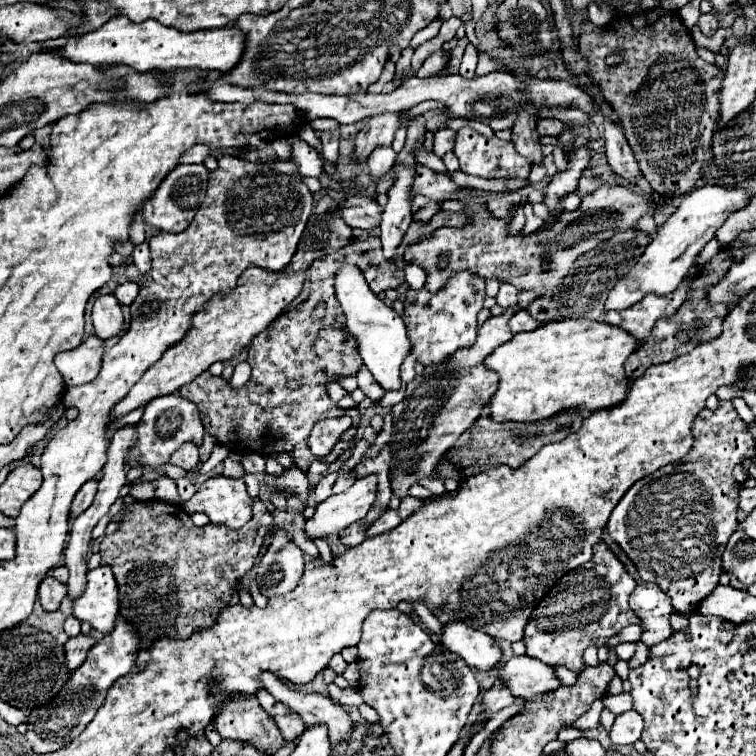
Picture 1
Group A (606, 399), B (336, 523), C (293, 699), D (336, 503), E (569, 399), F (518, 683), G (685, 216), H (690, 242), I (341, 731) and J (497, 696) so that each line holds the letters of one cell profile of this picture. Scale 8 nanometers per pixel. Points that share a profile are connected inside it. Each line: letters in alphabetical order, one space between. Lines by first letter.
A E
B D
C I
F
G H
J

